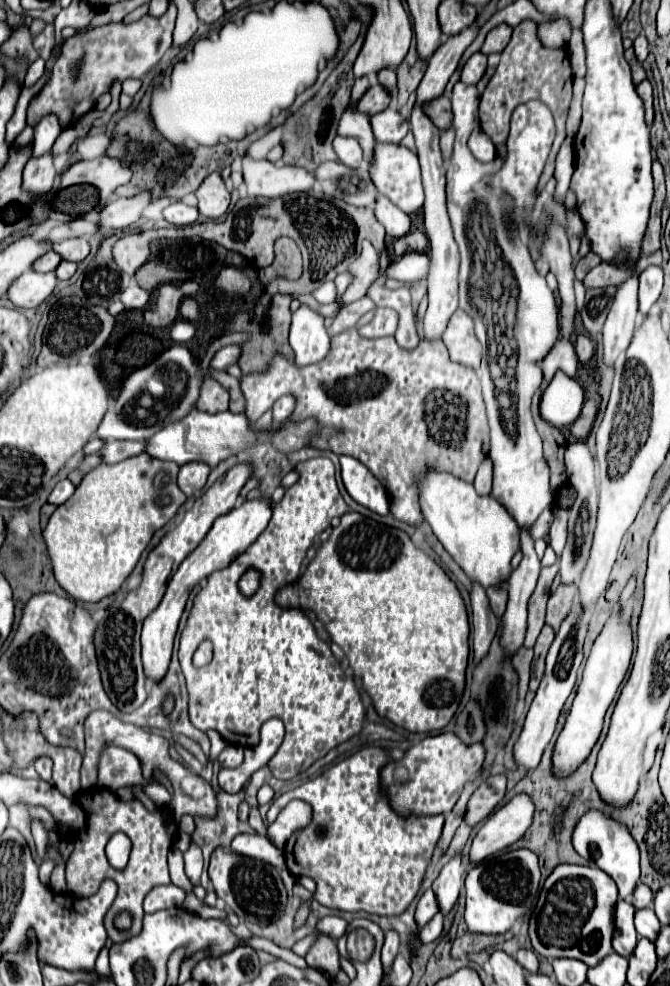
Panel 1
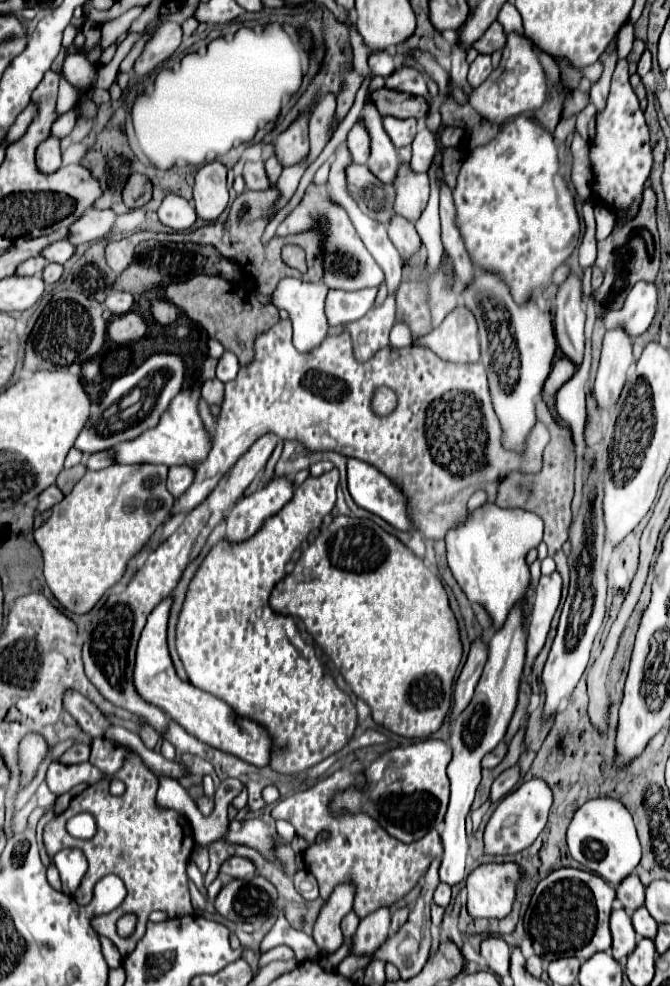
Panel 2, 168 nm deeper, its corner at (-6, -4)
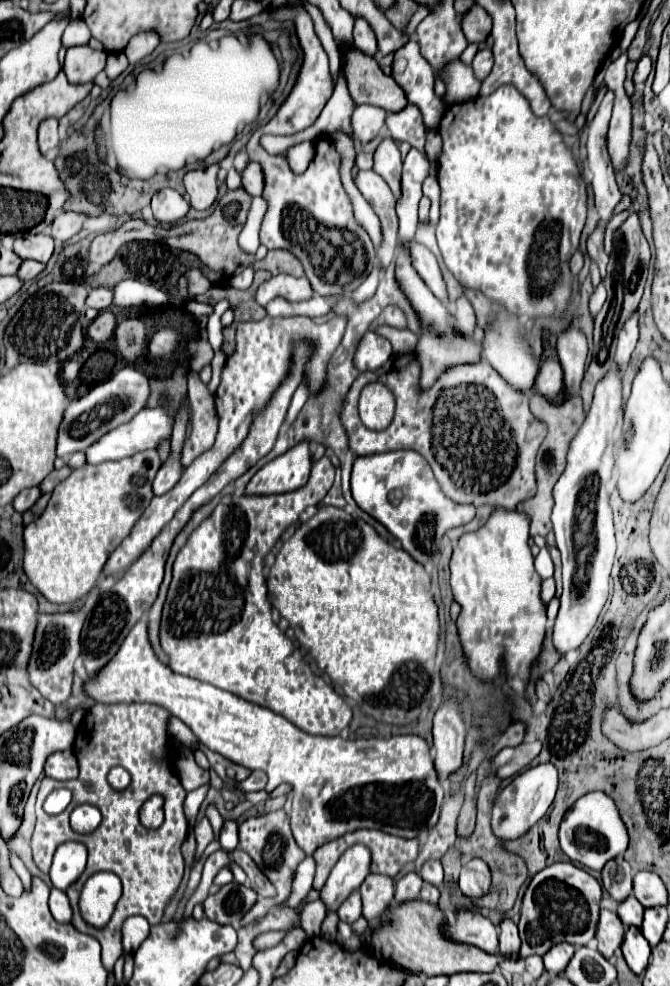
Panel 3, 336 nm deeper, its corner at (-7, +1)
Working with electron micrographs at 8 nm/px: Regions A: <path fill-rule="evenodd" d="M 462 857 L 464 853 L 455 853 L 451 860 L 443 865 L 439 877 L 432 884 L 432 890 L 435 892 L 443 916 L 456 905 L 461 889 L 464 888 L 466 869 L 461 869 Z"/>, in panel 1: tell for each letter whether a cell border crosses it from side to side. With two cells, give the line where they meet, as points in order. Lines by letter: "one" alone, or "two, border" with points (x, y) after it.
A: one

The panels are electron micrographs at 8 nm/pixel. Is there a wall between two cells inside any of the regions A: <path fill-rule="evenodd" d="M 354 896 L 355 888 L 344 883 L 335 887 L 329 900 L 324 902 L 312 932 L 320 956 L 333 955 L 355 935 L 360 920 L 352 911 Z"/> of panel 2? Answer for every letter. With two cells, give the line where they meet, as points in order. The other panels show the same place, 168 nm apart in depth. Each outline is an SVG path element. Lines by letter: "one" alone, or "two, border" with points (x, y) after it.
A: two, border (351, 909), (339, 924), (340, 931), (346, 940)

